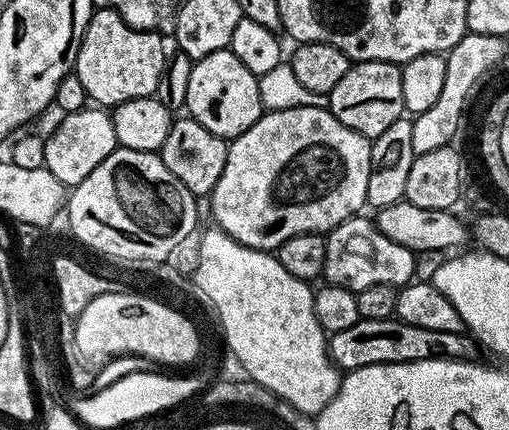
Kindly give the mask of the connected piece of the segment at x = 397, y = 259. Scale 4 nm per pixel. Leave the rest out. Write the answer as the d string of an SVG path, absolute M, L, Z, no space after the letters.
M357 218L346 219L326 235L325 282L335 283L352 292L357 292L360 284L362 287L388 285L389 287L401 288L403 285L411 282L414 279L415 252L409 251L404 245L396 245L396 241L388 241L388 237L384 237L377 229L371 230L371 235L364 236L362 244L358 247L358 222Z

